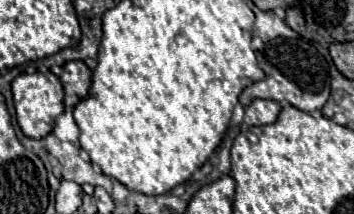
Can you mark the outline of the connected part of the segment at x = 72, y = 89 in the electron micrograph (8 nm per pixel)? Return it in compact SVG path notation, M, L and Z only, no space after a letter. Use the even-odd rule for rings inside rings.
M67 61L63 65L61 83L65 89L65 105L75 107L79 101L89 97L91 69L83 61Z

